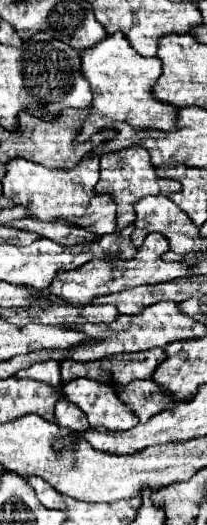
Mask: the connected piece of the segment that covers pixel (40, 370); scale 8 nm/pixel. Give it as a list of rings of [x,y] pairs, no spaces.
[[[55,361],[37,363],[37,365],[33,365],[33,367],[25,369],[25,371],[19,371],[16,377],[33,378],[53,387],[59,387],[59,383],[61,383],[61,377],[59,377],[59,363],[55,363]]]

